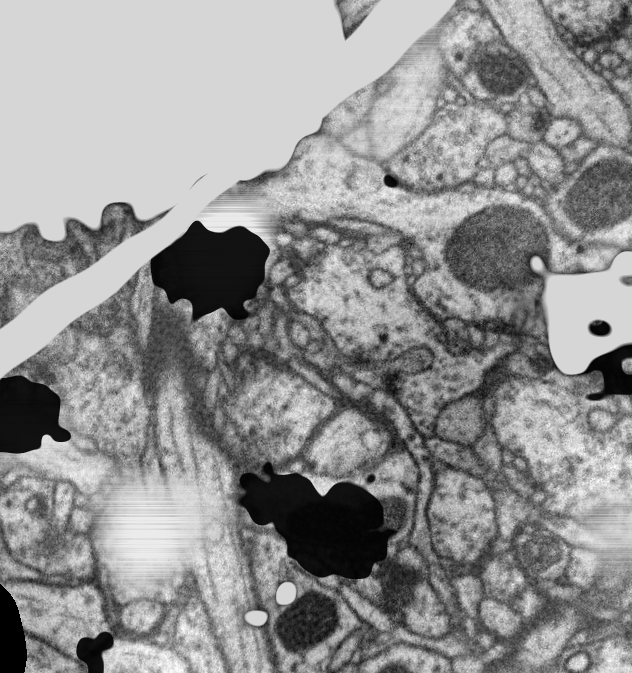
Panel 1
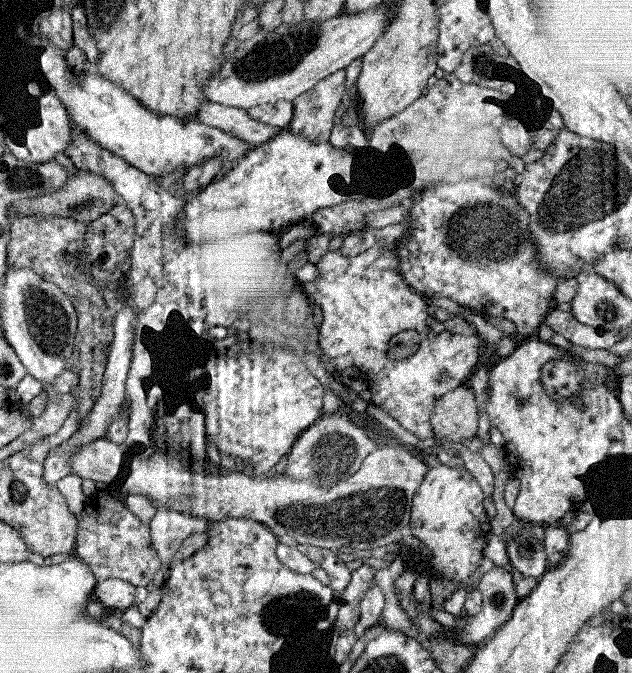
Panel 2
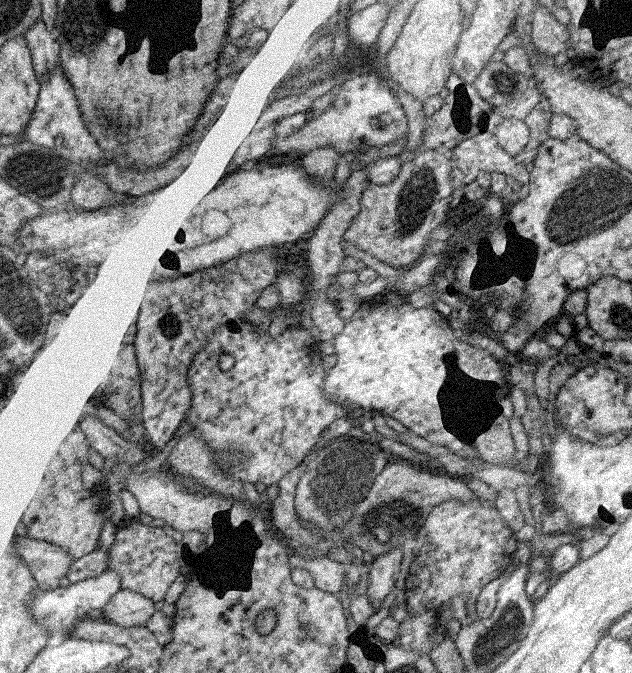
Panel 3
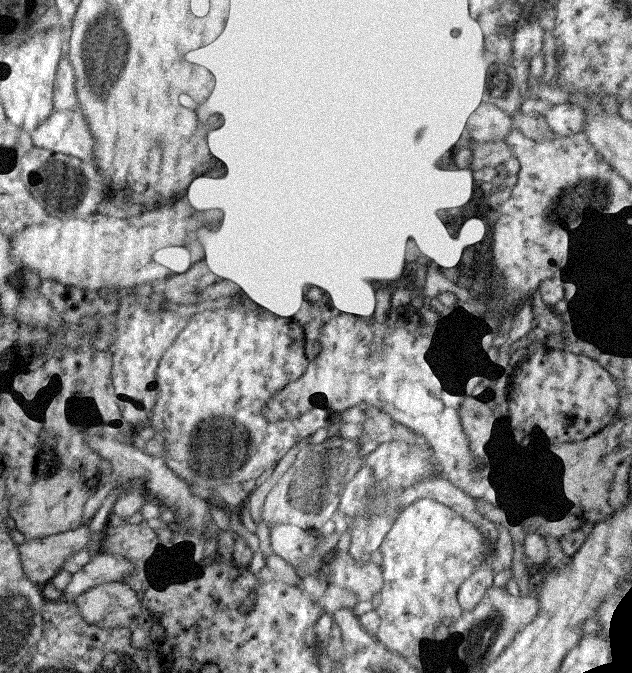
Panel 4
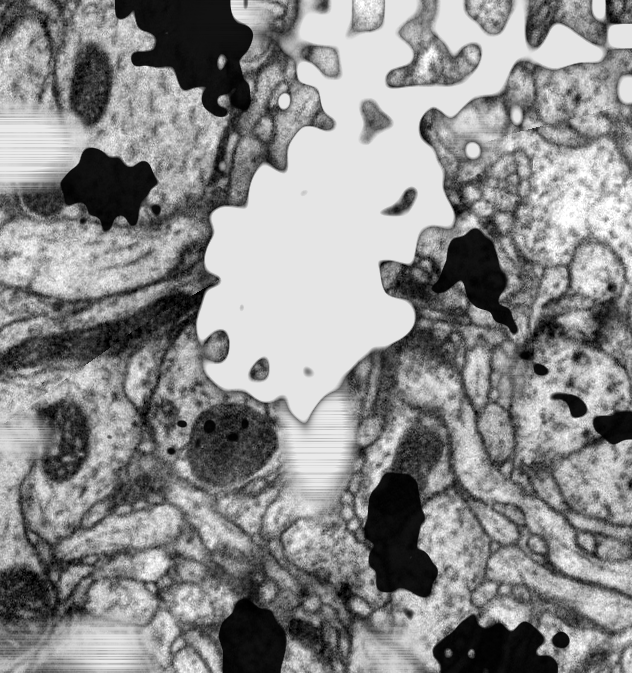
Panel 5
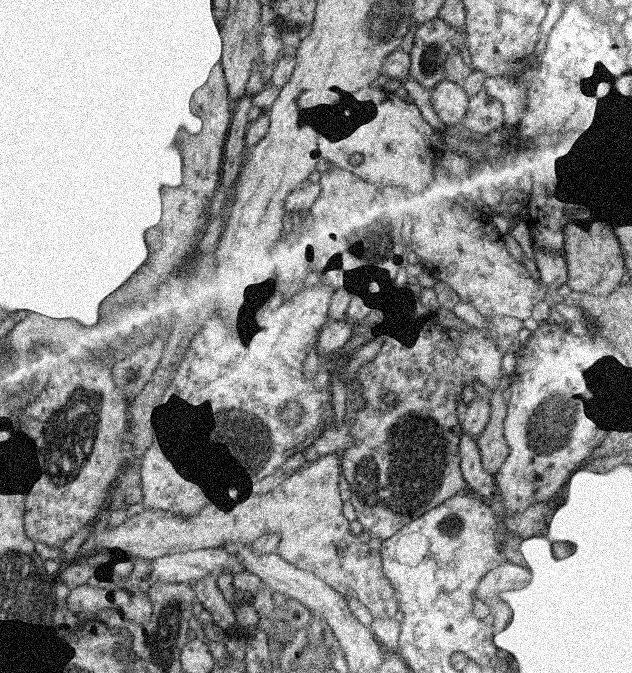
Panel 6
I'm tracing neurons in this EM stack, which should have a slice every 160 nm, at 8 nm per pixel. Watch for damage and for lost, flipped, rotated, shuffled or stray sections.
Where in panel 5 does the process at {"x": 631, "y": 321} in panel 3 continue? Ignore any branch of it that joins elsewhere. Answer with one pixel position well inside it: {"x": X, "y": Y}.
{"x": 596, "y": 273}

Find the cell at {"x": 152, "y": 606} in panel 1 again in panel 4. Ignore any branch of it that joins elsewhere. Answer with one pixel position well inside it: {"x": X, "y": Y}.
{"x": 114, "y": 605}

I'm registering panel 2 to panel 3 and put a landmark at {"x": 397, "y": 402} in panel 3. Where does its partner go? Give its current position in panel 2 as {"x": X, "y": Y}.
{"x": 380, "y": 393}

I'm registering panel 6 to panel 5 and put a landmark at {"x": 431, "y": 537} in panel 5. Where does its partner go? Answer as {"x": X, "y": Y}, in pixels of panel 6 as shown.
{"x": 430, "y": 538}

